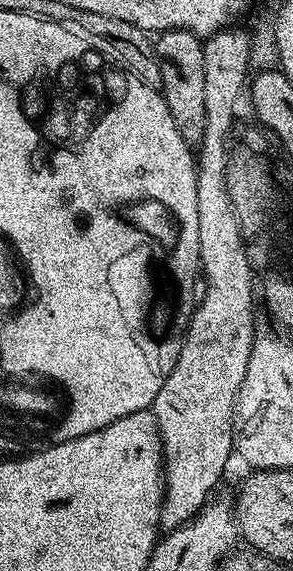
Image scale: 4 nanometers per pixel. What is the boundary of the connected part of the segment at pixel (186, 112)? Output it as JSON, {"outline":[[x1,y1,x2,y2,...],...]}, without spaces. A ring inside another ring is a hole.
{"outline":[[165,30,155,39,154,49,160,62,160,86,170,108,170,116,174,116,174,124,178,124,178,132,182,132,189,146,199,147,206,128,204,42,191,30]]}

